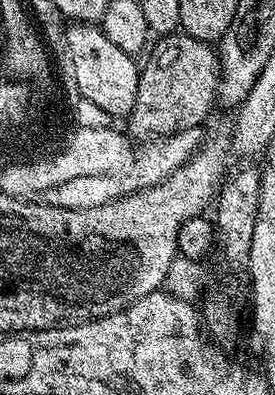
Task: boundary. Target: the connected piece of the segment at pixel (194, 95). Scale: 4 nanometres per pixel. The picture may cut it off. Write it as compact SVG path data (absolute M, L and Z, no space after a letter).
M177 31L163 34L152 54L139 66L138 95L132 113L126 119L126 133L140 143L172 137L187 129L200 129L212 104L217 104L216 87L220 82L217 52L206 41Z

